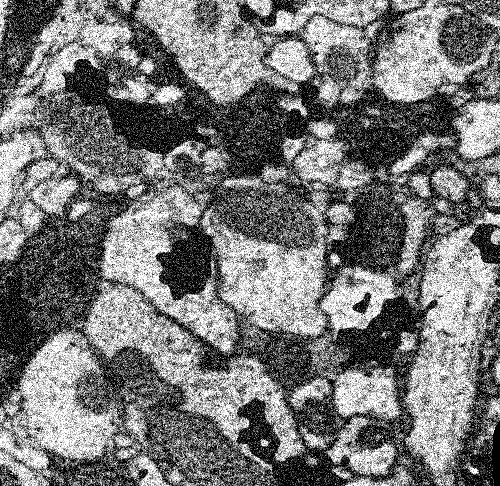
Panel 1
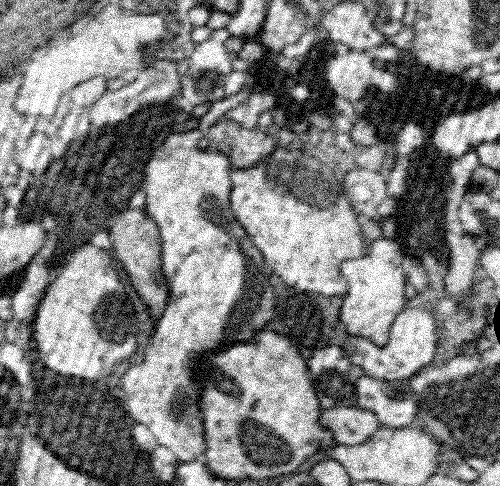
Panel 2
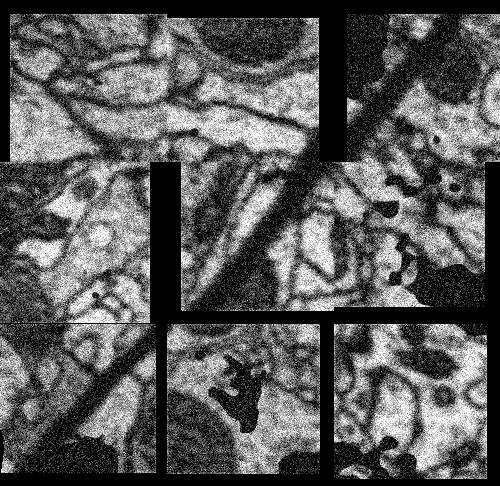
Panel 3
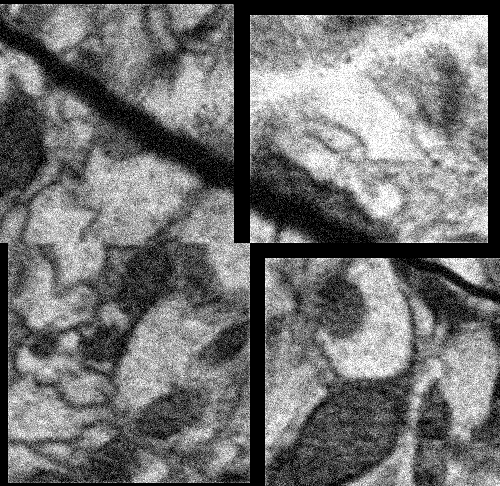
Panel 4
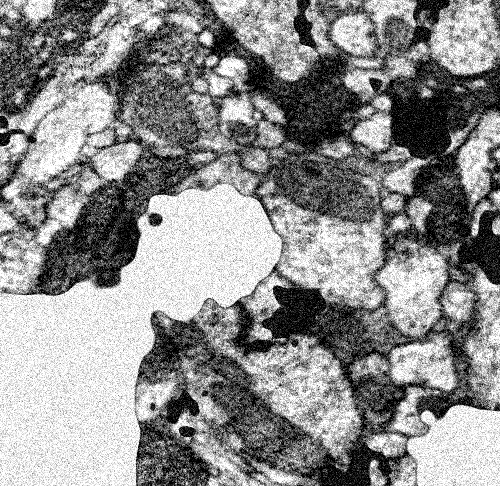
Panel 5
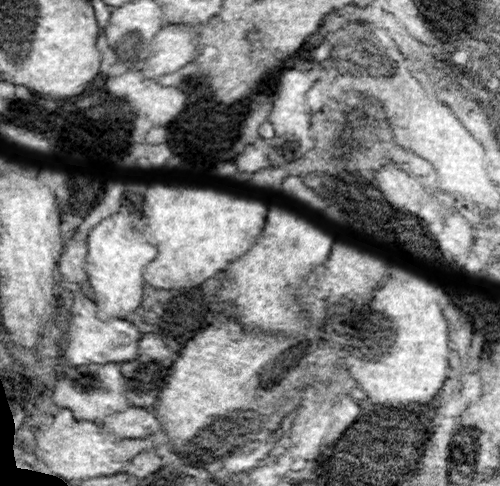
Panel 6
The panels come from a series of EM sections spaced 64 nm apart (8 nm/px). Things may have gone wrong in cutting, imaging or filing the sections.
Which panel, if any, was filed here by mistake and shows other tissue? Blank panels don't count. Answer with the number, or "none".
3

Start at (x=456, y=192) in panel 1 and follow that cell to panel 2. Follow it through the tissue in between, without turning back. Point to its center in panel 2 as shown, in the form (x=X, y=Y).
(x=491, y=156)

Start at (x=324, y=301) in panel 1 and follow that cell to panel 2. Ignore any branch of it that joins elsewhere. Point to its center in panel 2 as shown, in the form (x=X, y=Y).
(x=375, y=285)

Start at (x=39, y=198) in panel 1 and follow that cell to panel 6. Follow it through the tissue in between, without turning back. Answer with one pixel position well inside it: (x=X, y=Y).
(x=403, y=191)

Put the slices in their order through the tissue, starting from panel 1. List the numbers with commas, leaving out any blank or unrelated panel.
1, 5, 6, 4, 2

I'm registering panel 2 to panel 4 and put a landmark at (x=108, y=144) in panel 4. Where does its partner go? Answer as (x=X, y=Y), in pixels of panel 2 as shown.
(x=333, y=195)

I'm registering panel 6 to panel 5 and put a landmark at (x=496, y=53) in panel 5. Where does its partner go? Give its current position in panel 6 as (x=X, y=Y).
(x=31, y=69)

